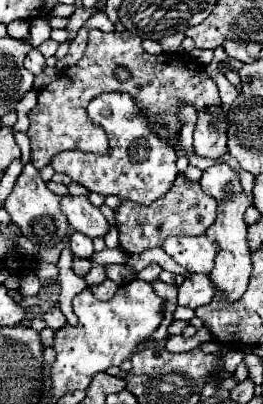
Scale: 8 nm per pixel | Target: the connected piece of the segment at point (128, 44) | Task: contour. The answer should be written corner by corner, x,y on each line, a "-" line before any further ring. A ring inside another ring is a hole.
93,29
89,35
89,45
85,57
75,65
57,75
45,89
39,91
37,105
29,111
29,131
31,137
31,161
41,169
45,167
57,153
61,151
82,151
95,154
108,152
108,139
102,127
89,121
85,113
85,105
99,93
105,91
123,91
129,93
141,105
143,113
149,117
157,135
165,137
171,145
175,145
175,133
181,127
177,117
177,103
185,101
195,105
197,109
205,109
209,105
221,103
217,85
209,77
207,69
195,61
191,55
149,55
141,47
141,37
129,31
111,31
105,33
101,29
-
125,65
131,71
131,79
121,83
115,79
115,67

